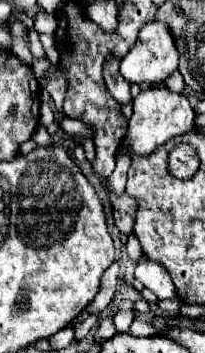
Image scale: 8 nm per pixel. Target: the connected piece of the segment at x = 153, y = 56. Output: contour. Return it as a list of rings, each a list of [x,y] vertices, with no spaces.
[[[151,20],[151,22],[147,22],[139,30],[137,42],[121,58],[121,74],[123,74],[123,78],[127,82],[137,82],[137,84],[153,82],[153,84],[161,84],[173,70],[177,70],[177,64],[179,64],[179,52],[177,52],[171,28],[165,22]]]

